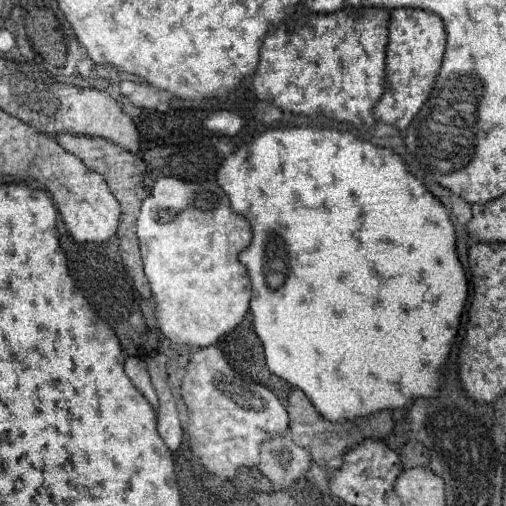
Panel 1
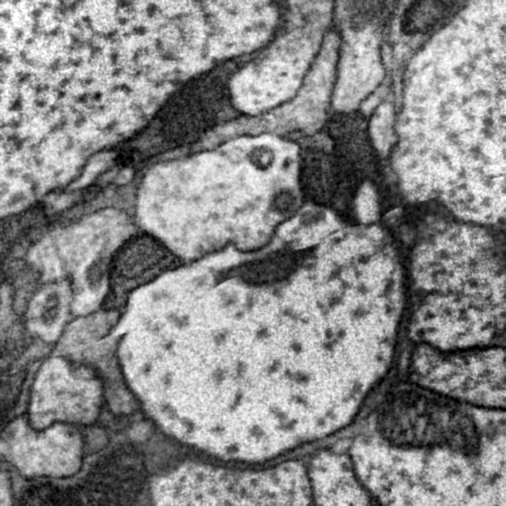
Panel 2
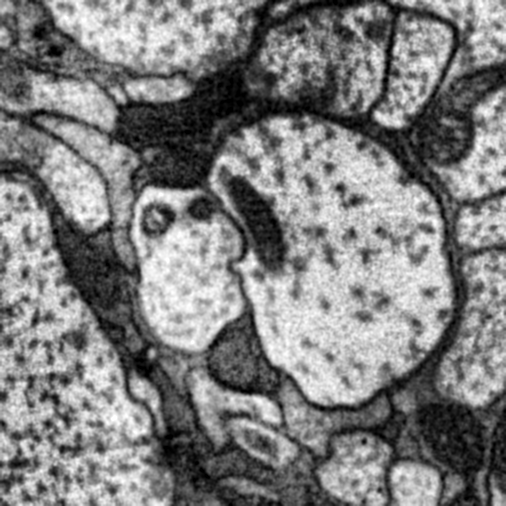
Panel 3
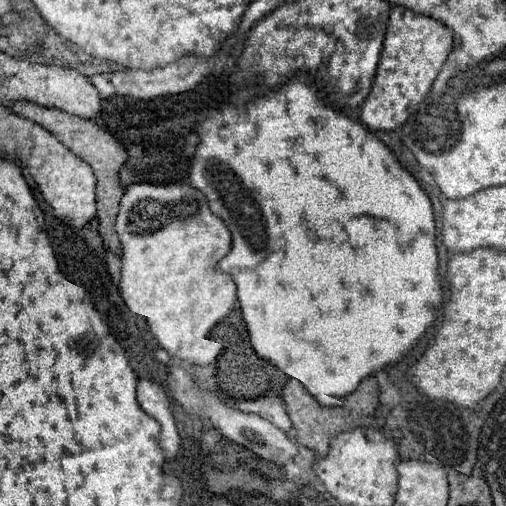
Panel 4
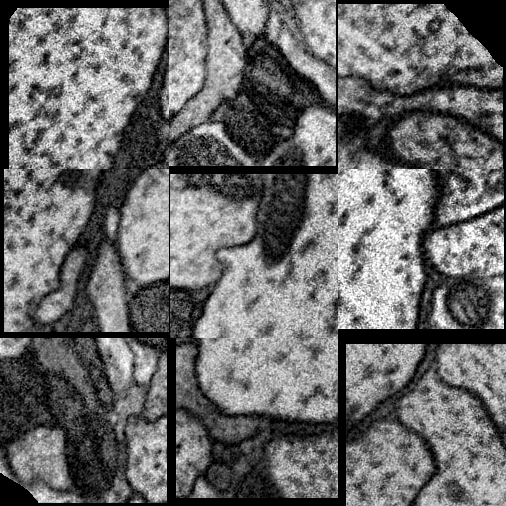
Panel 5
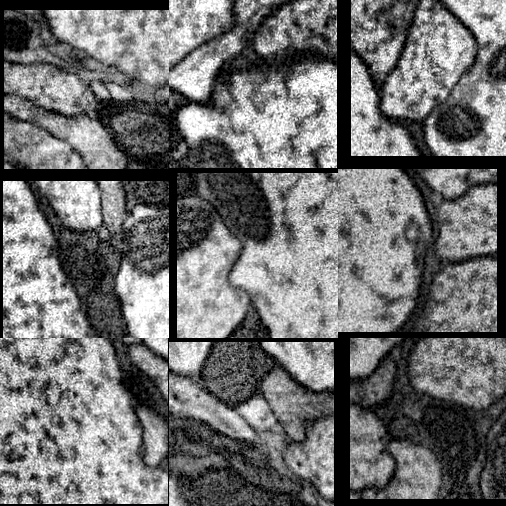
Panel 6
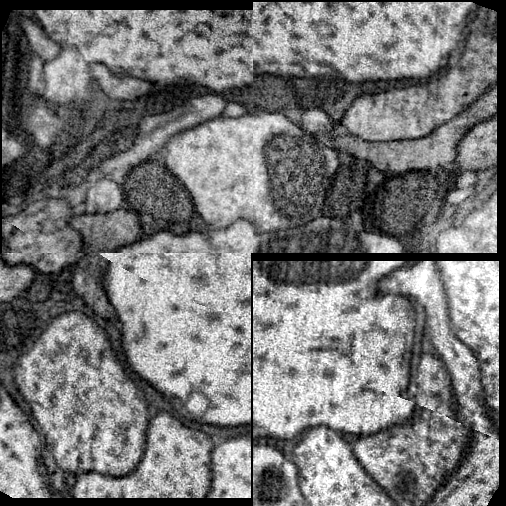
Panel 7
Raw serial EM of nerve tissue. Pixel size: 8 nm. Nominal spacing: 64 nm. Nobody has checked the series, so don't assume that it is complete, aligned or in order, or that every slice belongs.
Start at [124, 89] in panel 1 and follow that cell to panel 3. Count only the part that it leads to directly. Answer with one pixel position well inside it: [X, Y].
[143, 91]

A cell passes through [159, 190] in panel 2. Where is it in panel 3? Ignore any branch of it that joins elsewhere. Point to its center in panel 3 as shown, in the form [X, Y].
[186, 292]

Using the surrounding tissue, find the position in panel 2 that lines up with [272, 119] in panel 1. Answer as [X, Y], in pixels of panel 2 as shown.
[400, 246]

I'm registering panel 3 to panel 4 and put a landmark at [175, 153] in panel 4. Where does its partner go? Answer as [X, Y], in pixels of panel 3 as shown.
[184, 157]

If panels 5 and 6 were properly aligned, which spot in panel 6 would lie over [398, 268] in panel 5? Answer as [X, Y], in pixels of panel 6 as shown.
[384, 147]

